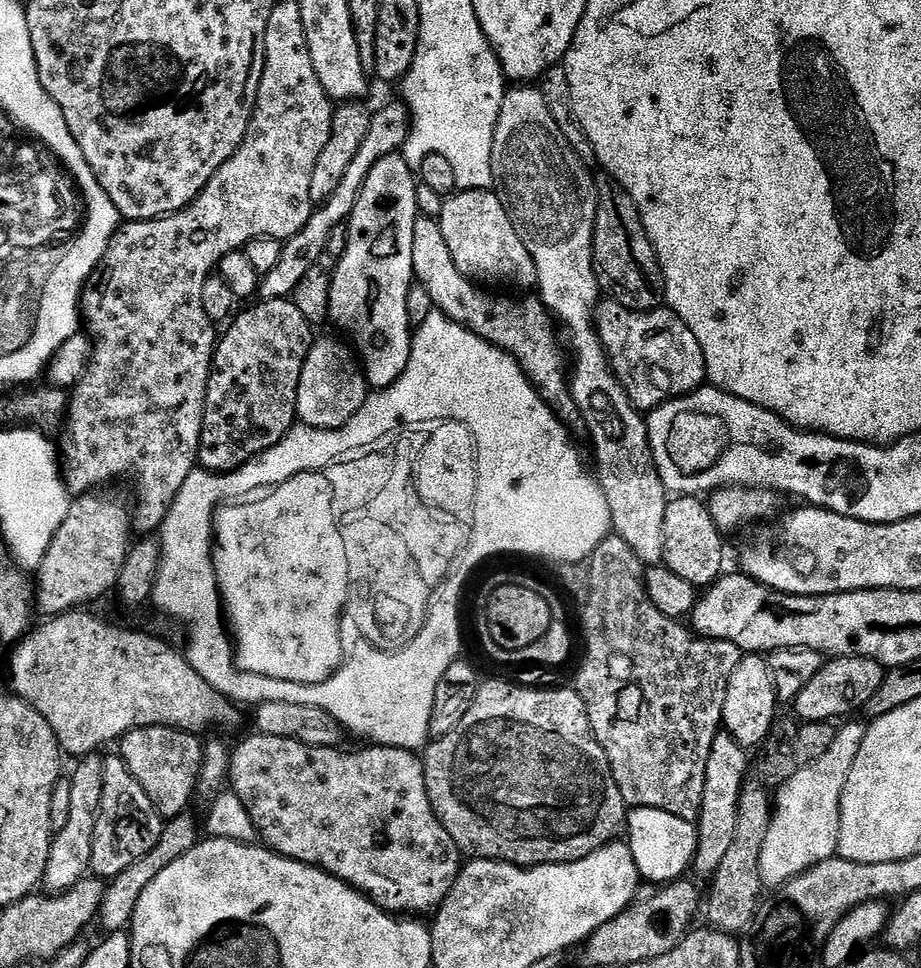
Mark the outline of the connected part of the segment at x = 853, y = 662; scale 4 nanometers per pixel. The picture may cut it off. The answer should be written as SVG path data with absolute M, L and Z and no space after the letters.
M865 656L833 657L799 692L794 709L805 723L838 720L836 718L866 706L881 688L885 675L884 666L874 659Z

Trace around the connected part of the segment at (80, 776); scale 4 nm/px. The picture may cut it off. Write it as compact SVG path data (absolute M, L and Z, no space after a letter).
M92 753L83 757L73 774L68 794L66 824L53 837L50 858L44 871L43 887L52 894L63 894L72 889L91 871L94 828L100 813L102 789L107 783L107 769L103 757Z

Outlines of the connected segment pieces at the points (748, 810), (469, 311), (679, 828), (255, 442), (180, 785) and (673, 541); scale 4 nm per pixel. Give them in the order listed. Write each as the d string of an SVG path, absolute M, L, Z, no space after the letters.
M763 779L745 780L738 804L738 830L734 830L734 842L730 842L730 847L726 850L726 858L722 858L722 866L718 866L711 873L712 889L706 892L707 923L721 932L740 934L742 931L743 933L755 920L756 913L761 907L760 855L773 811L774 804L770 799L770 789Z
M421 219L414 230L412 270L415 279L426 286L433 305L439 311L488 340L495 348L513 356L541 398L552 405L561 420L572 422L572 419L577 419L576 399L572 396L570 380L566 375L566 352L562 344L560 349L560 344L556 341L557 329L553 317L549 315L550 309L543 300L532 294L520 294L517 300L511 300L508 296L491 296L490 293L483 292L480 289L483 287L477 286L458 270L446 246L443 227L432 220Z
M635 808L629 811L626 818L626 842L634 854L635 864L639 868L641 877L645 881L658 882L657 884L668 884L681 879L695 859L697 850L697 825L690 820L678 819L676 815L668 811L658 810L657 808Z
M290 298L260 300L238 316L227 325L229 328L225 332L223 329L219 337L216 352L212 355L212 373L206 390L198 464L201 469L217 474L241 468L255 456L270 450L270 446L277 444L297 423L298 378L302 378L302 366L314 343L313 325L309 324L302 310L298 310Z
M155 724L149 728L130 730L119 741L118 752L123 756L128 771L138 778L142 790L146 790L165 818L181 815L187 809L184 807L196 796L196 783L204 761L204 744L200 738L182 728Z
M694 494L673 497L666 510L666 546L664 564L680 578L685 578L697 588L708 588L723 573L724 536L713 522L707 503Z

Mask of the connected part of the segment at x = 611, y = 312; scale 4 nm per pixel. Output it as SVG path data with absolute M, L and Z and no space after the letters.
M608 298L595 309L594 323L613 372L637 408L651 410L673 397L687 396L705 383L702 346L690 326L667 307L638 312Z

